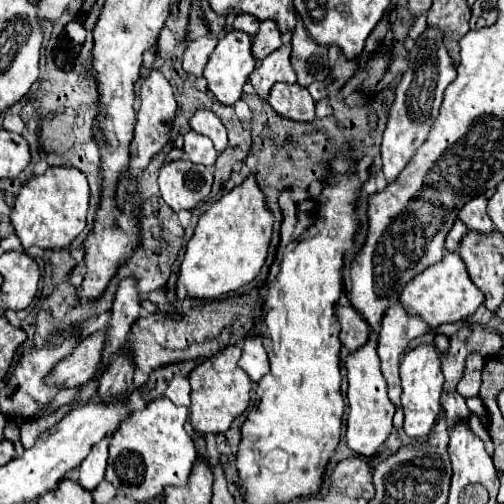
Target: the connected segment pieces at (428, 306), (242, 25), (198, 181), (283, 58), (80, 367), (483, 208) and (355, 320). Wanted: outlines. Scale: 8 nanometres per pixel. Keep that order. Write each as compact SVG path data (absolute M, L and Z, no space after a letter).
M447 252L441 262L429 266L421 274L417 274L399 296L401 306L409 316L423 318L431 330L437 330L441 324L455 324L475 314L475 310L483 304L483 292L471 282L463 260L457 252Z
M241 14L241 16L235 16L235 22L233 22L233 28L239 30L239 32L245 32L249 36L253 36L259 28L259 20L251 14Z
M189 160L165 162L159 170L161 198L175 210L191 210L205 196L209 196L213 184L211 168L193 164Z
M291 44L281 46L273 54L263 58L261 66L255 68L255 72L251 74L251 78L247 82L255 88L259 98L265 100L269 96L273 84L277 84L277 82L285 82L285 84L295 82L295 72L289 66L289 54L291 54Z
M99 330L79 342L75 350L69 354L69 358L63 358L63 362L57 362L47 378L43 380L47 386L65 386L65 388L77 388L85 382L89 382L97 372L101 372L101 350L105 342L105 332Z
M483 196L473 198L459 210L459 220L467 226L471 232L489 234L493 230L491 218L487 218L487 200Z
M341 304L335 306L335 316L341 324L339 340L343 342L343 346L347 346L351 352L363 346L369 336L369 326L363 322L363 316L359 316L359 312L355 312L351 306Z

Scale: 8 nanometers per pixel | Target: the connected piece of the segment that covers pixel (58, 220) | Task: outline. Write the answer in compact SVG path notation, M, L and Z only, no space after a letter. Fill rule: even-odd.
M51 166L45 174L31 178L19 192L17 202L11 210L13 228L23 244L23 248L39 246L43 250L69 246L85 228L89 204L87 178L77 168Z

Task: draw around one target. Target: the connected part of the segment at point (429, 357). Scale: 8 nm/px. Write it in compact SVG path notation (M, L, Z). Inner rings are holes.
M423 344L417 346L413 352L407 352L401 366L399 366L399 376L401 376L401 404L405 412L405 424L403 430L409 438L421 438L427 436L437 420L437 414L441 412L439 406L439 396L443 392L443 374L441 374L441 360L433 344Z

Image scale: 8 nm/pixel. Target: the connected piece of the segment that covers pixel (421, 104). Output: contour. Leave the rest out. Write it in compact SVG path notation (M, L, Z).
M427 26L425 32L415 40L413 50L409 52L409 66L395 88L395 100L389 108L387 126L381 142L383 172L387 176L387 182L393 182L397 178L397 174L403 170L403 166L407 166L415 150L427 138L431 122L439 114L443 92L455 80L455 76L457 76L455 62L449 56L447 46L443 42L443 30L439 26Z

